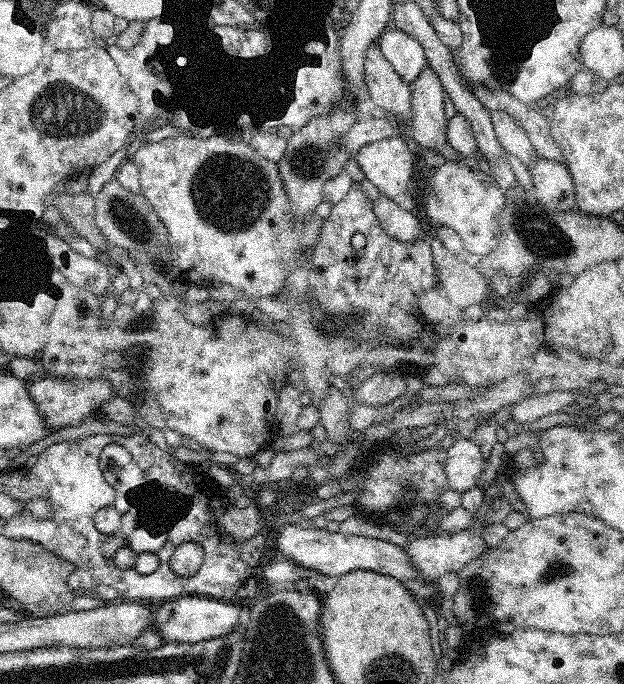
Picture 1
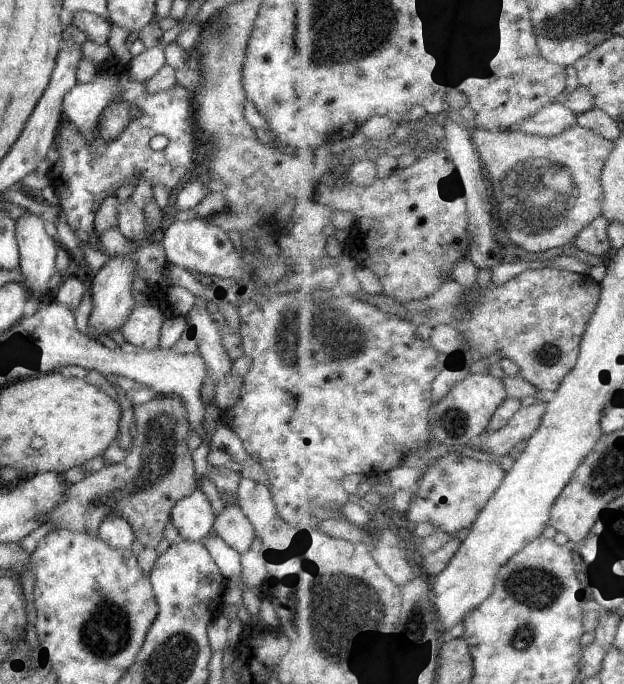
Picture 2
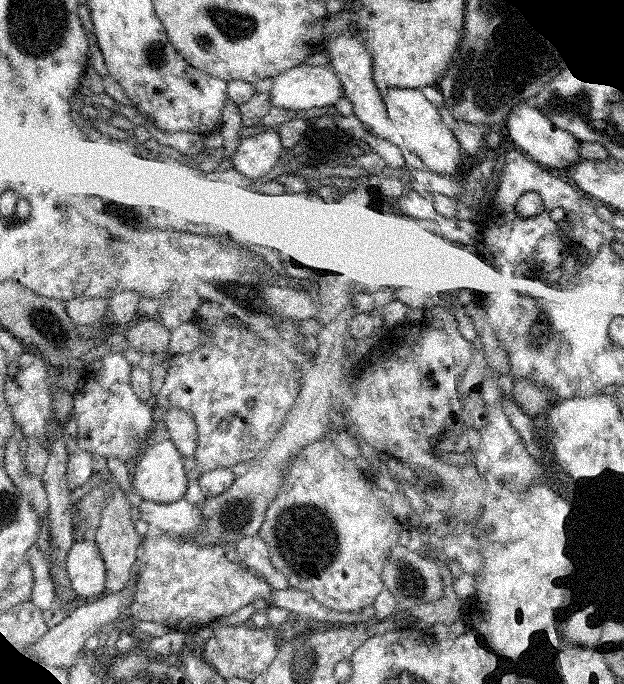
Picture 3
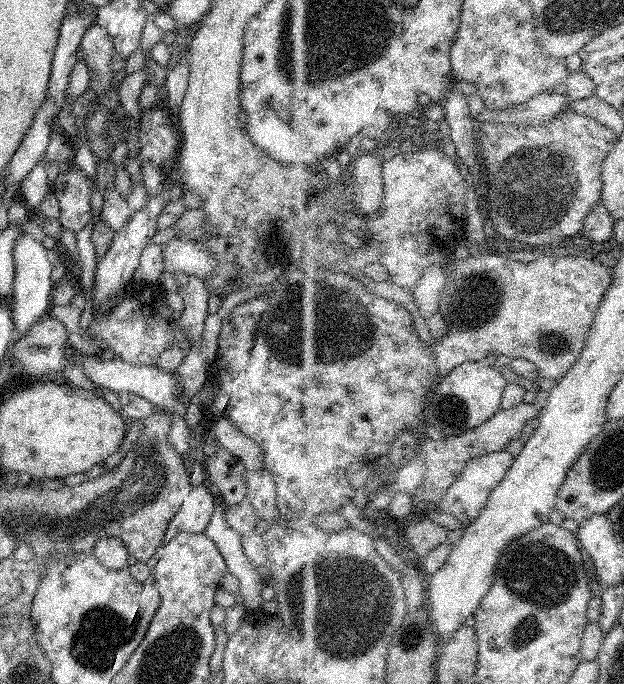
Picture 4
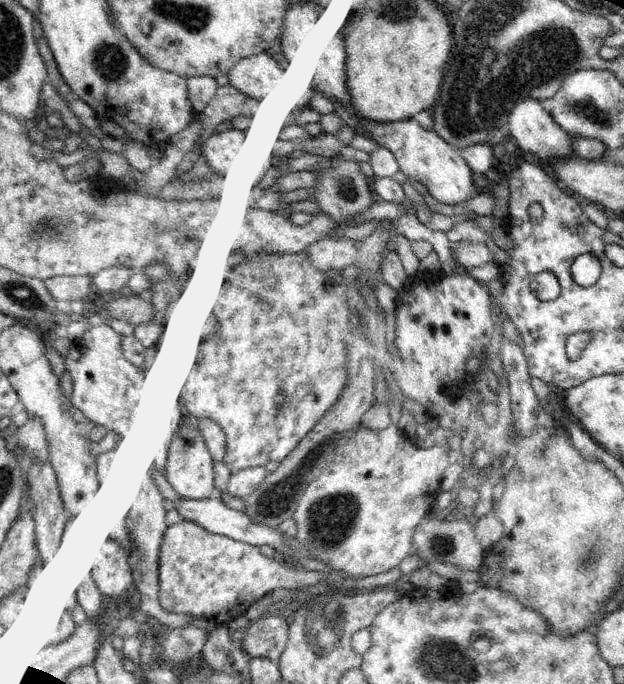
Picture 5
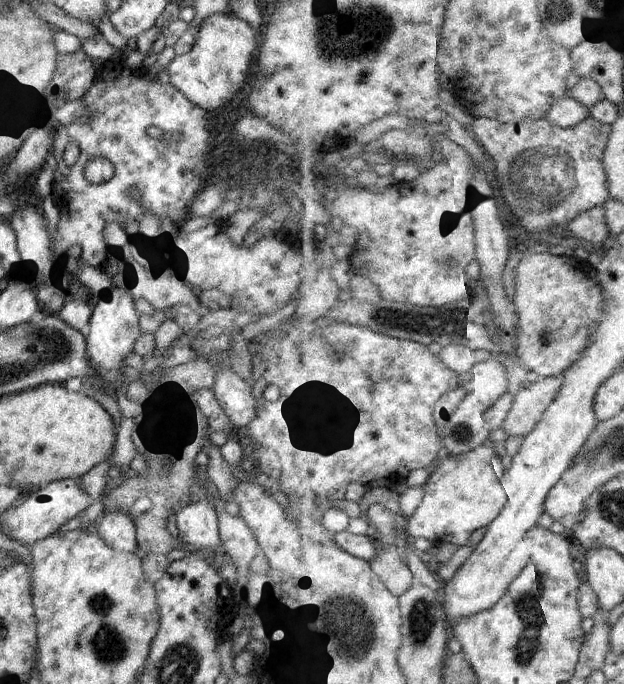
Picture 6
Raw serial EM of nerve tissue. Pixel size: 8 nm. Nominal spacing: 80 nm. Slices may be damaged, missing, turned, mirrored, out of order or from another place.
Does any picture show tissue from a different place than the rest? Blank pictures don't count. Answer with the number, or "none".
none

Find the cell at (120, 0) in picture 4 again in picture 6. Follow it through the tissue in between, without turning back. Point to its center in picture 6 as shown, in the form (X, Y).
(137, 14)

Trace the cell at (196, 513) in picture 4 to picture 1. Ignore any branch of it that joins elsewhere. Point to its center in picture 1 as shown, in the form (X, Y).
(464, 466)

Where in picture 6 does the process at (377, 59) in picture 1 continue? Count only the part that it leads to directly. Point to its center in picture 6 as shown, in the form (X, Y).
(530, 405)

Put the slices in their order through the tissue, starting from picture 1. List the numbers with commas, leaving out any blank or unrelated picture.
1, 3, 5, 6, 2, 4

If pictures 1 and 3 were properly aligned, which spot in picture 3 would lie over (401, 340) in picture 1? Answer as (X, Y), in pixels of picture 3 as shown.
(236, 328)

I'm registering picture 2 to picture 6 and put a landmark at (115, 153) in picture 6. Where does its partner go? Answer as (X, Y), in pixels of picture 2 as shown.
(113, 140)

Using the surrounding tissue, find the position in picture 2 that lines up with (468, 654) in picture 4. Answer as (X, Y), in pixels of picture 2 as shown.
(463, 664)

